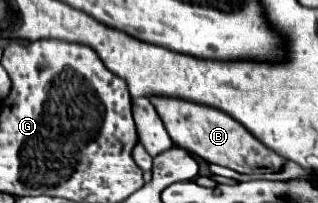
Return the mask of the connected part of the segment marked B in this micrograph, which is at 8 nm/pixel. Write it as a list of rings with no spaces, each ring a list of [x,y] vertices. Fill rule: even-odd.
[[[151,97],[163,125],[173,139],[175,145],[199,155],[201,159],[227,165],[239,173],[263,173],[281,167],[281,157],[267,149],[261,141],[257,141],[241,123],[233,117],[225,115],[219,109],[197,105],[183,99],[169,99],[169,97]]]

